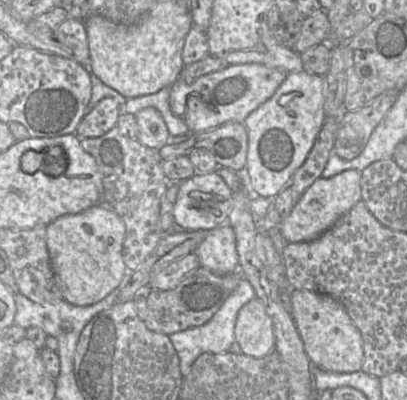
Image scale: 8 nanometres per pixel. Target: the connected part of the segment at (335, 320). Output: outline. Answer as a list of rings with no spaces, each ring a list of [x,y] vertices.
[[[292,289],[290,314],[313,366],[334,373],[354,373],[364,364],[363,338],[344,306],[333,297],[309,290]]]

